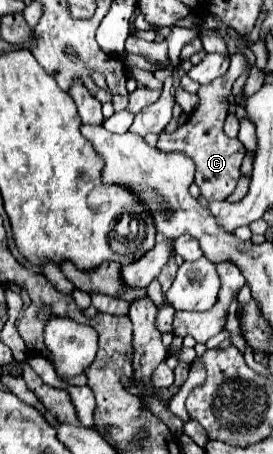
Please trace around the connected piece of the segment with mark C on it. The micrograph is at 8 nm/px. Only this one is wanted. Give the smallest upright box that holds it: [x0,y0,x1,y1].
[157,53,245,201]

